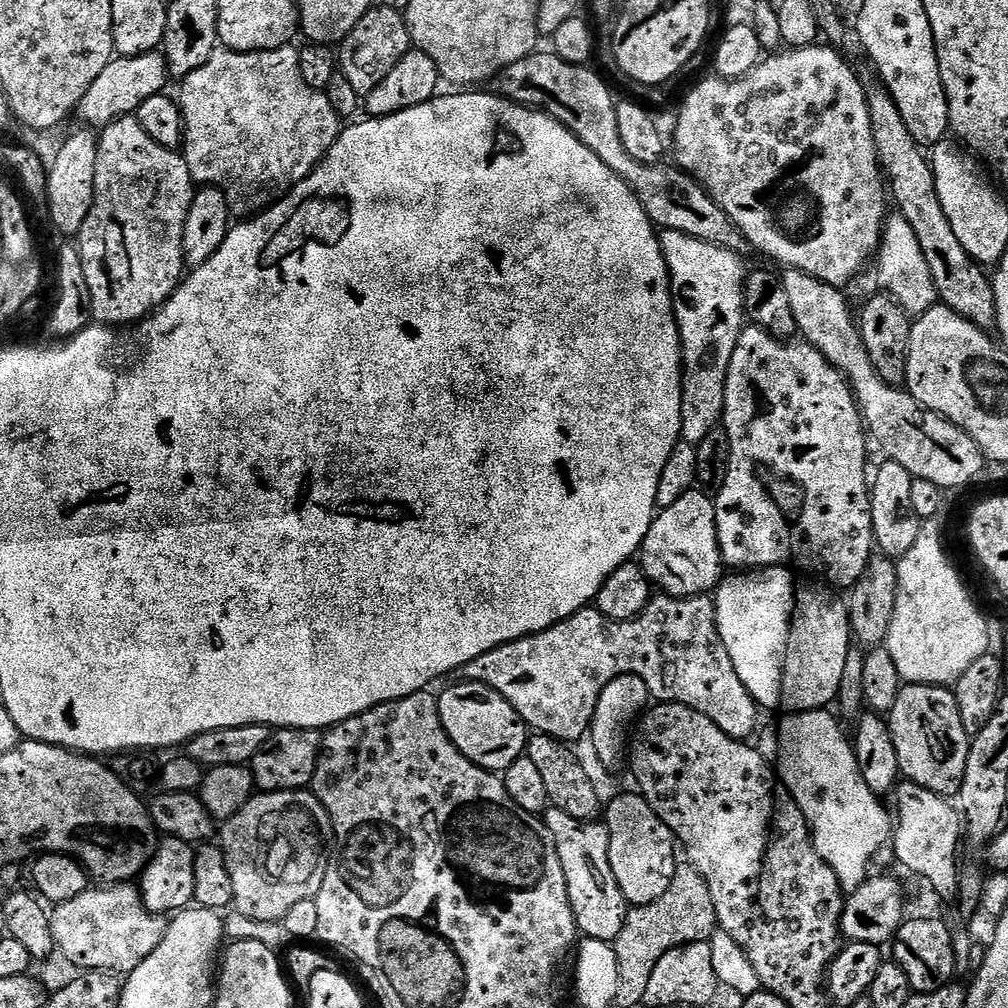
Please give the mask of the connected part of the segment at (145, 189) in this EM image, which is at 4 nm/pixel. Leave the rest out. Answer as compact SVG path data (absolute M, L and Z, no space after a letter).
M135 115L123 116L113 121L112 124L99 133L98 137L96 196L93 198L93 208L85 219L85 224L81 226L78 235L78 241L80 241L78 257L84 265L84 276L89 287L90 298L92 299L92 320L104 326L117 326L116 324L128 324L131 320L143 321L151 316L157 308L161 308L176 293L176 289L179 288L181 279L186 272L184 263L186 218L188 217L192 200L196 197L197 189L194 187L194 181L190 174L190 166L186 166L183 155L179 151L166 146L158 146L158 142L154 142L154 138L150 138L150 134L146 134L146 130L142 130L142 126L136 120Z

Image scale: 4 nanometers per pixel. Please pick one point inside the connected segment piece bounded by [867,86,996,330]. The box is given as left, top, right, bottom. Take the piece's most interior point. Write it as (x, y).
(956, 277)

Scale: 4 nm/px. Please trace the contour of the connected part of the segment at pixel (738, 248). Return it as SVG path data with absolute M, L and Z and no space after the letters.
M537 50L496 73L487 81L487 91L514 104L547 112L562 126L570 129L587 148L598 154L598 158L602 158L602 162L606 162L606 166L610 166L614 174L631 186L653 225L665 231L686 233L687 236L729 249L741 256L747 255L747 251L751 251L751 244L691 175L674 166L668 168L662 162L644 165L628 157L618 138L616 100L607 82L592 66L571 64L557 56L555 51L547 51Z

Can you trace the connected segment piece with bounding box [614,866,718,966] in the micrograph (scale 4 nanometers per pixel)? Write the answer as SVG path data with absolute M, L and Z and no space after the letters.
M688 866L677 871L662 898L633 907L629 911L624 920L624 928L614 941L614 951L621 961L645 960L645 965L651 966L671 948L683 948L686 944L707 941L717 928L715 906L707 882Z

